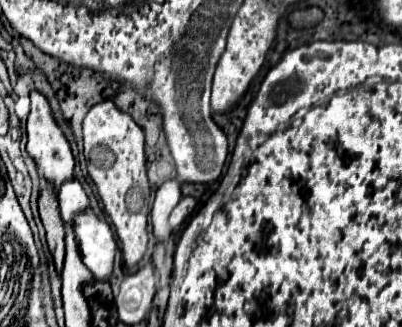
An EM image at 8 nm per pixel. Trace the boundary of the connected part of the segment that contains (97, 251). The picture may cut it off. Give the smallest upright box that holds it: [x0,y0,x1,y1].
[73,211,117,281]

